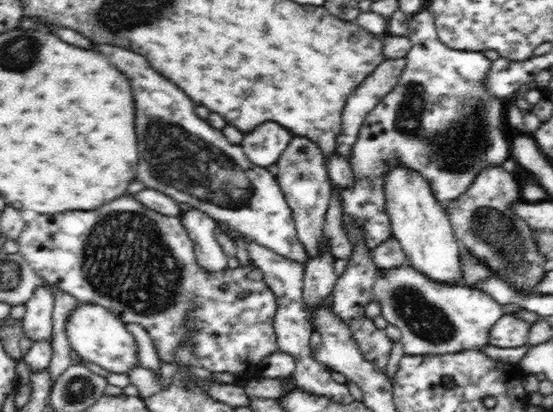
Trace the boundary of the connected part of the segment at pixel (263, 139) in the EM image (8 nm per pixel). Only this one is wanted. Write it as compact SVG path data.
M263 123L263 125L255 127L255 131L245 135L241 145L243 145L251 164L267 168L279 162L291 137L293 135L287 129L283 129L281 125Z

